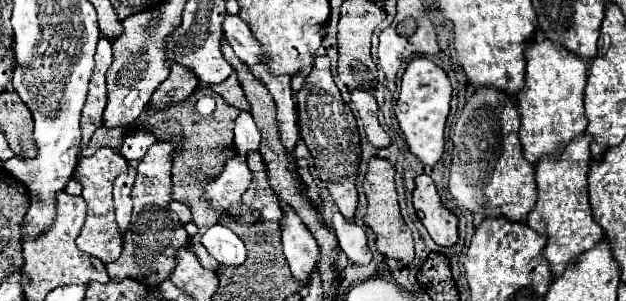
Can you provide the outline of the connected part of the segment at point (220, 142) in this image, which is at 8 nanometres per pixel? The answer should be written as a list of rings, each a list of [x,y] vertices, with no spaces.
[[[207,86],[197,88],[185,102],[171,104],[163,112],[155,110],[151,104],[147,104],[143,114],[139,116],[139,120],[131,124],[131,130],[135,130],[135,128],[149,130],[155,134],[155,138],[169,140],[175,146],[175,152],[173,152],[173,200],[179,200],[191,208],[193,223],[198,227],[198,232],[191,238],[193,242],[199,242],[199,236],[218,223],[221,216],[209,208],[209,202],[205,200],[205,190],[203,190],[205,180],[215,180],[221,174],[225,160],[229,160],[229,156],[237,154],[233,148],[233,126],[235,126],[235,118],[239,116],[239,110],[229,106],[223,98],[215,98],[215,102],[217,102],[215,112],[209,116],[199,116],[195,110],[195,102],[205,94],[213,96],[215,92],[209,90]]]

